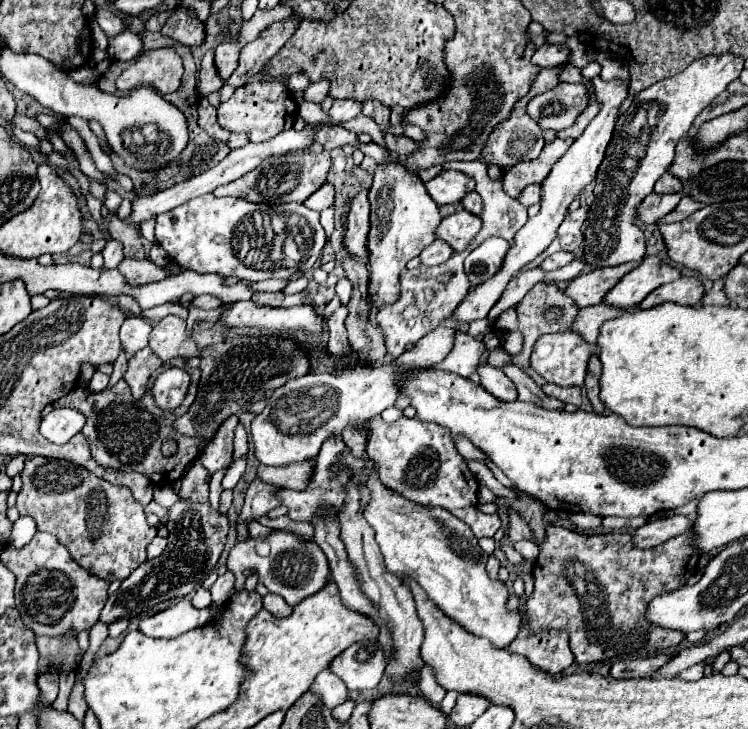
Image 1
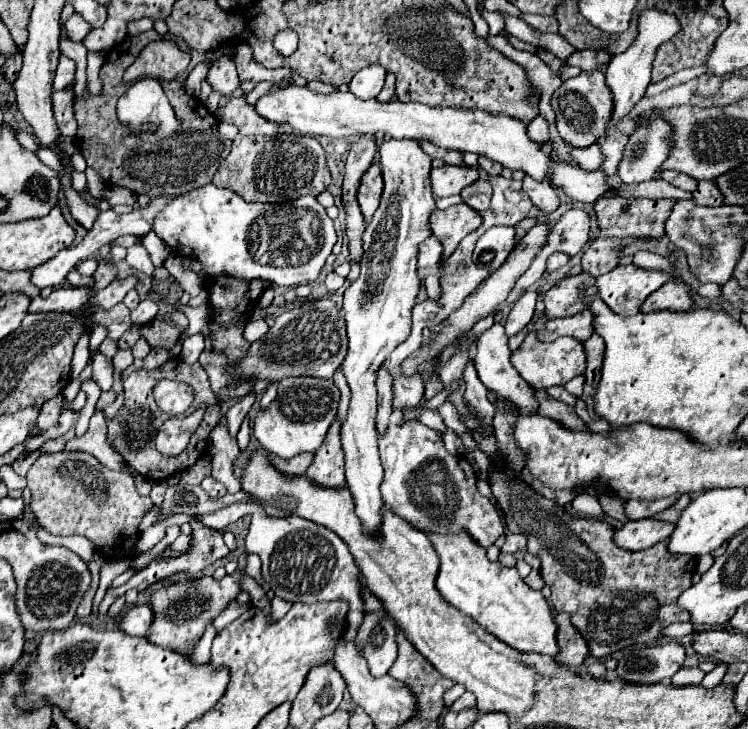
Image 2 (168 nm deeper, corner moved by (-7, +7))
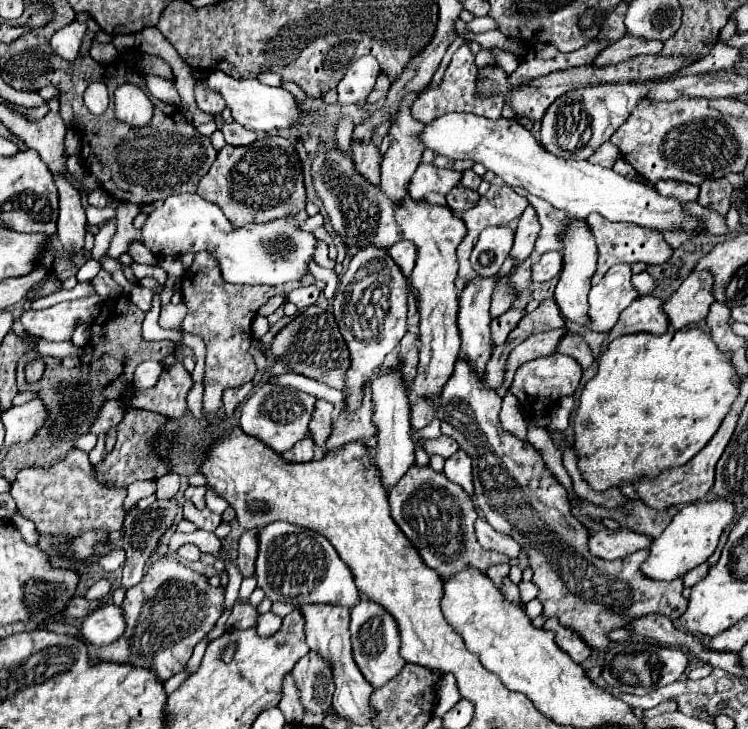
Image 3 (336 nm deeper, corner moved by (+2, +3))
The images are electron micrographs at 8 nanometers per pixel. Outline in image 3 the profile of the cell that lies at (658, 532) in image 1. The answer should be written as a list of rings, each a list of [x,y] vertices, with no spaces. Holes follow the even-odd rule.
[[[620,527],[616,531],[602,529],[594,535],[590,535],[590,551],[606,561],[622,559],[626,555],[632,555],[640,549],[648,549],[652,543],[652,537],[636,533],[628,527]]]

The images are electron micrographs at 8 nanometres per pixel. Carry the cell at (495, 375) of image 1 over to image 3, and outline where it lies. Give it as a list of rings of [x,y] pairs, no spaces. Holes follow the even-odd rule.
[[[509,255],[501,266],[499,272],[494,277],[486,277],[486,279],[474,279],[472,283],[468,283],[460,297],[460,309],[458,309],[458,329],[460,329],[460,341],[462,341],[462,353],[468,361],[468,365],[474,369],[474,373],[482,373],[486,369],[486,363],[492,357],[494,345],[490,339],[490,315],[488,315],[488,307],[490,307],[490,295],[494,291],[496,285],[496,277],[507,275],[514,265],[513,258]]]

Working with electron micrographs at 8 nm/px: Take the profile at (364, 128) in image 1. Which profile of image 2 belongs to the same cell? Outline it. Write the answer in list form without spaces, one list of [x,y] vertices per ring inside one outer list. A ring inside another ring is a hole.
[[[389,139],[379,147],[379,163],[383,169],[385,189],[381,195],[381,205],[367,223],[363,231],[363,259],[361,259],[361,275],[353,281],[343,295],[343,317],[347,321],[347,337],[349,337],[349,353],[341,365],[343,375],[347,377],[351,389],[351,403],[349,415],[341,425],[341,447],[345,451],[345,475],[349,489],[355,499],[355,513],[361,519],[367,533],[375,533],[381,523],[381,493],[379,485],[383,481],[383,467],[379,461],[377,451],[377,429],[375,429],[375,415],[377,415],[377,371],[385,363],[387,355],[401,345],[411,333],[411,309],[415,305],[415,297],[419,291],[419,277],[417,277],[417,245],[431,235],[429,231],[429,215],[435,209],[435,199],[431,193],[429,171],[431,171],[431,157],[421,149],[419,141],[411,139]]]

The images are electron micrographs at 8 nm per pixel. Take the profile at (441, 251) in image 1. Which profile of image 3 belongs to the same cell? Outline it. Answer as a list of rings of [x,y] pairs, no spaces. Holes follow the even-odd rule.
[[[398,241],[396,245],[390,247],[390,255],[396,261],[396,265],[402,269],[402,273],[406,277],[410,277],[414,265],[416,265],[416,257],[418,257],[416,245],[410,241]]]

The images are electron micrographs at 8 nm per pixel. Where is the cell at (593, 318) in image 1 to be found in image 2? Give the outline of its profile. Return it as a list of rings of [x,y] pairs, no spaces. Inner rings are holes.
[[[589,309],[577,313],[575,317],[563,317],[563,319],[551,319],[547,321],[539,333],[539,341],[555,341],[559,337],[575,337],[577,341],[587,341],[587,337],[593,333],[593,315]]]

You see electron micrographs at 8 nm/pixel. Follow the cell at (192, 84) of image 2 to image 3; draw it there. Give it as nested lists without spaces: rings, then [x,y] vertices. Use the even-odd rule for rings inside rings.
[[[146,75],[146,85],[150,89],[150,93],[168,103],[168,105],[174,105],[174,107],[180,107],[180,93],[174,85],[174,81],[168,81],[168,79],[162,79],[162,77],[154,77],[154,75]]]

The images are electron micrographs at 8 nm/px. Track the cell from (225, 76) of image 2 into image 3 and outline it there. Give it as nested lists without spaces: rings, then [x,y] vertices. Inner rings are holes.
[[[198,81],[194,85],[194,95],[196,95],[196,103],[198,103],[198,109],[206,111],[206,113],[212,113],[212,115],[218,115],[222,113],[224,109],[224,99],[218,91],[214,89],[206,89],[206,85],[202,81]]]

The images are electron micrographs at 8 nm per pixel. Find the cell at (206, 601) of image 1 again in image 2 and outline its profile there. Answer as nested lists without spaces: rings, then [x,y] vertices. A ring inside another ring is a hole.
[[[209,625],[209,629],[205,629],[201,641],[195,645],[193,653],[191,653],[191,661],[197,663],[197,665],[203,665],[209,661],[209,649],[211,649],[211,641],[215,637],[215,627]]]

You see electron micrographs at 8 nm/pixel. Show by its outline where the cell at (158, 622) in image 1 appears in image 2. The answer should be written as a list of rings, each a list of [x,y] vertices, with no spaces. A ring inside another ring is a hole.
[[[131,605],[119,617],[119,629],[127,635],[143,637],[153,621],[153,613],[149,605]]]

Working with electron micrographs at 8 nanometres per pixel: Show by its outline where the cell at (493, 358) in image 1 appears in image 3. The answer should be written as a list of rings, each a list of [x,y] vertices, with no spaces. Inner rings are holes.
[[[554,353],[554,355],[548,355],[548,357],[538,357],[538,359],[522,363],[518,367],[516,375],[514,375],[510,389],[518,397],[524,413],[534,415],[540,409],[556,403],[560,397],[572,395],[576,391],[578,383],[580,383],[580,377],[582,377],[582,369],[572,357],[568,357],[564,353]]]

